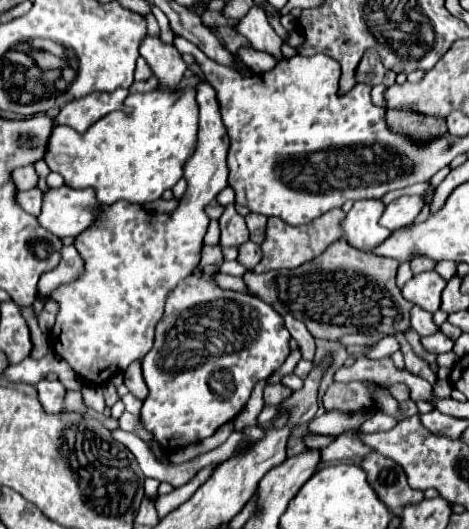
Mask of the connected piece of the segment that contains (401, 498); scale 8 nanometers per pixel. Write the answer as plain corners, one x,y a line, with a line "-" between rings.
367,455
361,463
367,473
369,485
377,491
383,503
395,513
399,513
405,505
419,503
423,499
423,491
411,489
407,485
405,471
385,455

